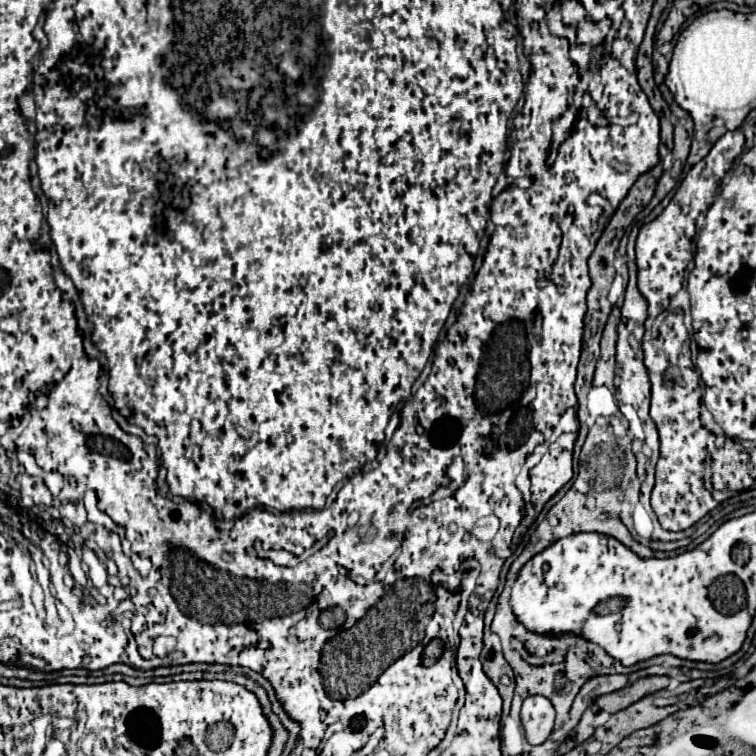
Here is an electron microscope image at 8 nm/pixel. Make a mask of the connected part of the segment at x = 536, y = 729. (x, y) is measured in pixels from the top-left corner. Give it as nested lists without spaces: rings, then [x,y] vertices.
[[[524,701],[520,713],[530,745],[544,743],[554,727],[554,707],[550,701]]]

